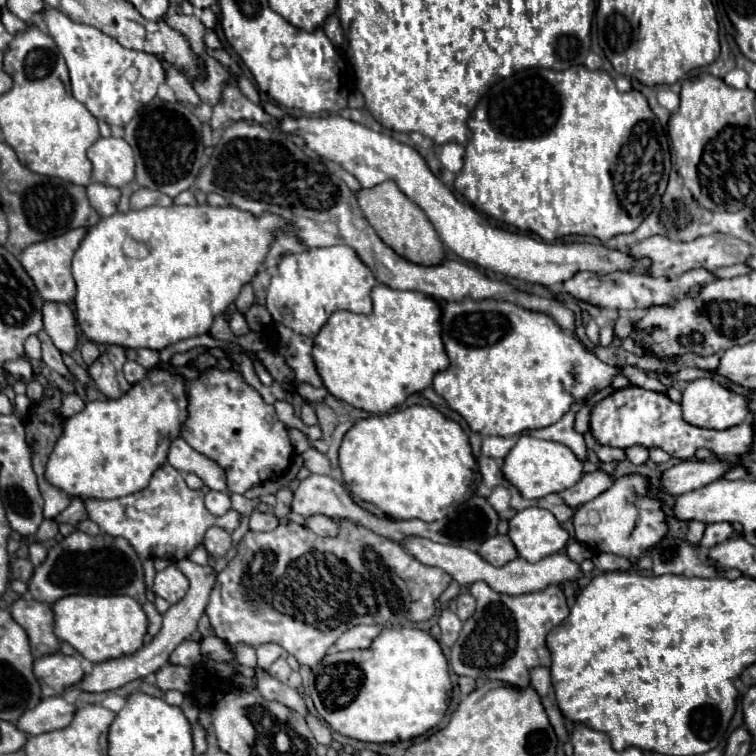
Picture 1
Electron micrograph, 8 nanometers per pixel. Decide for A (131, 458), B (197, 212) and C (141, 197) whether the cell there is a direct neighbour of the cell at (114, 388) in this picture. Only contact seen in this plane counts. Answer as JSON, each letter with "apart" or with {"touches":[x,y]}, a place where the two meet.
{"A":{"touches":[121,395]},"B":{"touches":[116,344]},"C":"apart"}

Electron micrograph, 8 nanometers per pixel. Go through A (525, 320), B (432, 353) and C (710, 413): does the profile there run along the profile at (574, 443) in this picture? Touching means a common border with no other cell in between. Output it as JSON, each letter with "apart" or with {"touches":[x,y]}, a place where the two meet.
{"A":{"touches":[558,420]},"B":"apart","C":"apart"}

